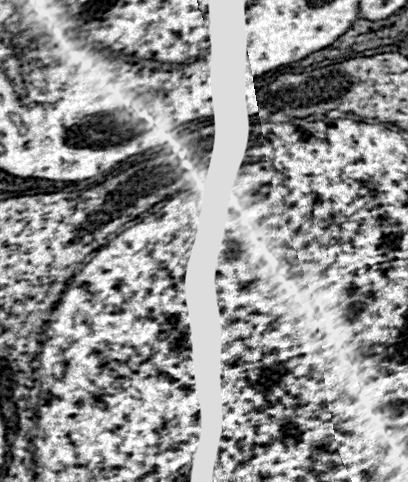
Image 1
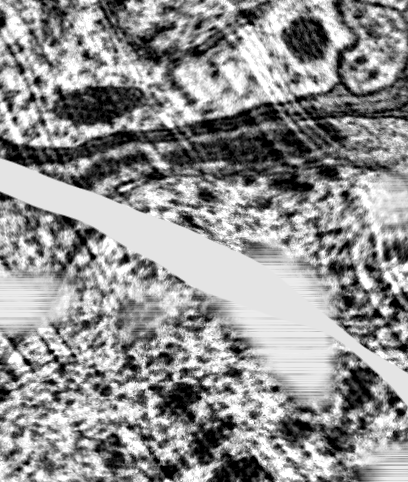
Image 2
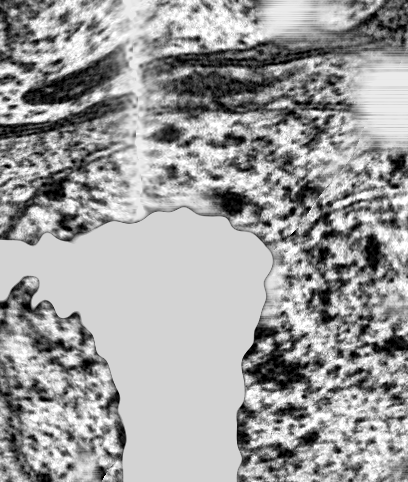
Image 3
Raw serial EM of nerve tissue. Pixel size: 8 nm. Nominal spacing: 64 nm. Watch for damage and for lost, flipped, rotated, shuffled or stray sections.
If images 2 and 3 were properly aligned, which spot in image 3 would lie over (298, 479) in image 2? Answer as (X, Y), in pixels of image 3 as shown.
(330, 366)

